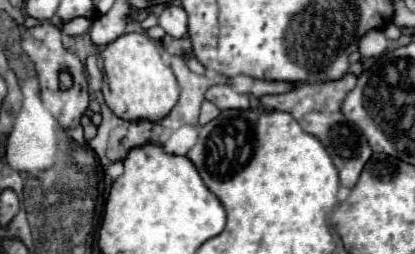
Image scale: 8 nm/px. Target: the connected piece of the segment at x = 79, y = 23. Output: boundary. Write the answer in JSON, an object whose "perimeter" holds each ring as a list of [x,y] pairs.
{"perimeter":[[[54,16],[54,18],[50,20],[50,24],[56,26],[64,36],[82,36],[82,34],[86,34],[86,32],[90,30],[90,26],[94,24],[92,20],[94,20],[94,18],[78,16],[78,18],[70,20],[70,22],[62,22],[58,16]]]}

